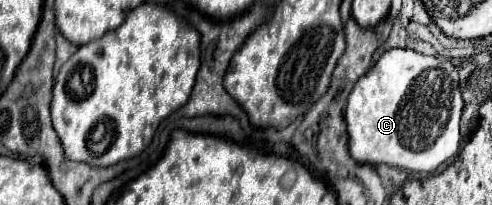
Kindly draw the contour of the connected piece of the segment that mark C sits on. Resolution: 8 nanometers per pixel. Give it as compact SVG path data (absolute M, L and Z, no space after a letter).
M390 49L376 61L370 71L366 71L366 75L356 81L348 95L344 119L350 135L350 155L358 163L390 165L406 171L432 173L458 153L462 107L464 101L460 95L458 71L448 59L422 55L412 49Z

